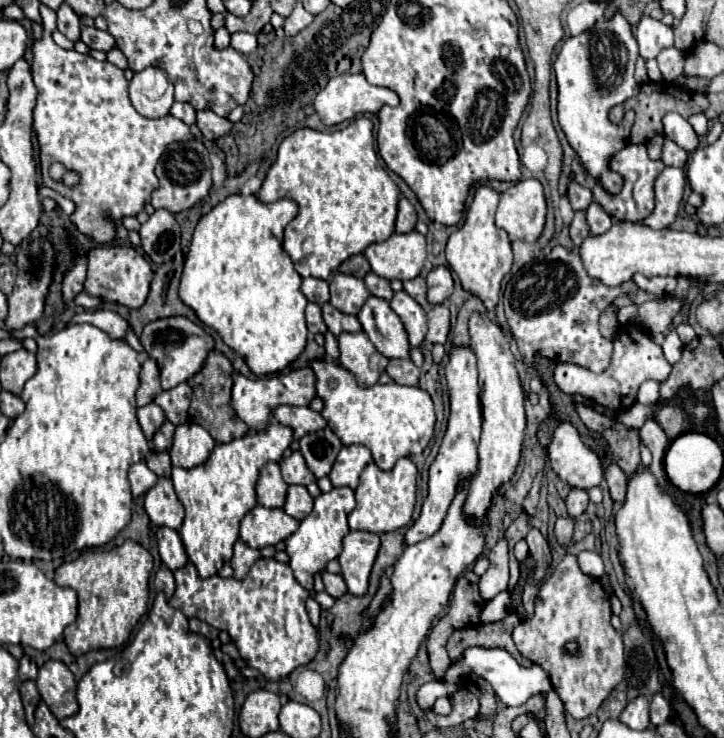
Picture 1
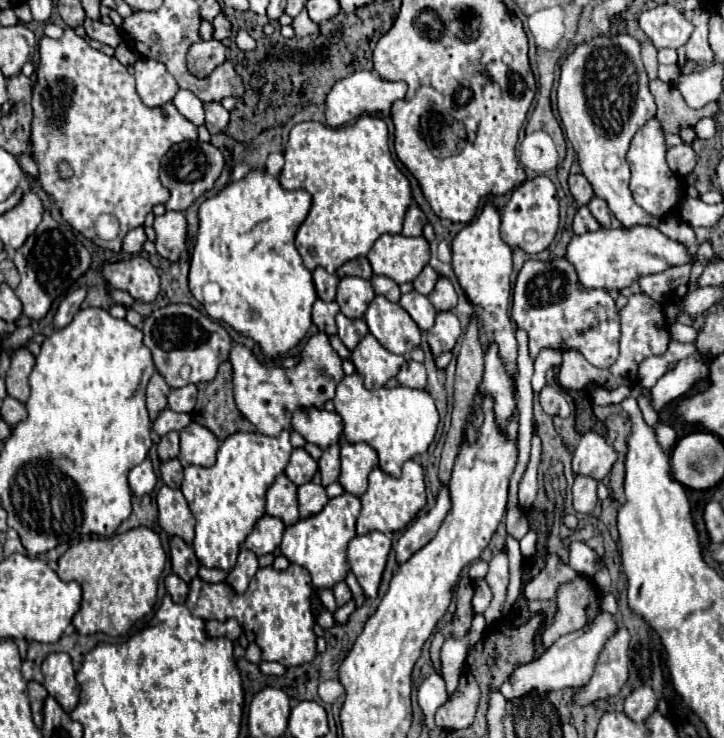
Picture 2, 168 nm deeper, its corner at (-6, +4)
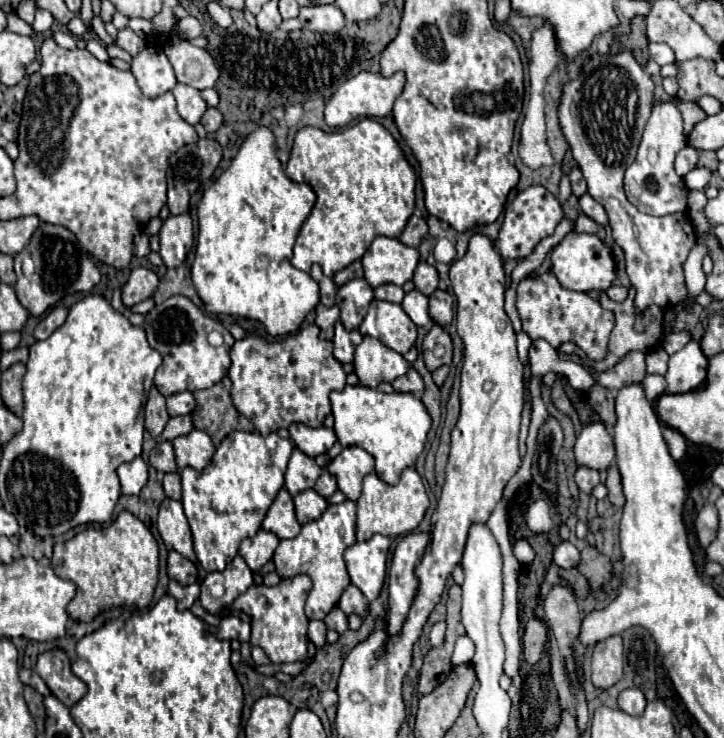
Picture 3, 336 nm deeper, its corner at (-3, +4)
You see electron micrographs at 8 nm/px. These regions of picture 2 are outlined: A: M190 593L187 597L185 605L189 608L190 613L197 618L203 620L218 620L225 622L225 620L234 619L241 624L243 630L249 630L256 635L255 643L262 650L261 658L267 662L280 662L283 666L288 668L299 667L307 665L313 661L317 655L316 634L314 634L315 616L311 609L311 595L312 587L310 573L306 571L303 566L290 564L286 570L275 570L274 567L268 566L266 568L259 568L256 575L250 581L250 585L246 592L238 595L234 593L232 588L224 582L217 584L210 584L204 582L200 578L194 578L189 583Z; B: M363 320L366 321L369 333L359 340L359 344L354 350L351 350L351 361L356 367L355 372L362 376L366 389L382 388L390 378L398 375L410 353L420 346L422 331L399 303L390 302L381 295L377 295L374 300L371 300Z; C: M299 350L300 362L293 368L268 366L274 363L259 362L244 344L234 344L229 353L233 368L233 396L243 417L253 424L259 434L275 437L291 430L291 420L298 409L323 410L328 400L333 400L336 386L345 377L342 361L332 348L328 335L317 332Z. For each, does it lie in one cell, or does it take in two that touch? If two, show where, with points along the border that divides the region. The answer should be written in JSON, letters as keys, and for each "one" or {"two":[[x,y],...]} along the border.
{"A":"one","B":{"two":[[369,333],[383,347],[407,358]]},"C":"one"}

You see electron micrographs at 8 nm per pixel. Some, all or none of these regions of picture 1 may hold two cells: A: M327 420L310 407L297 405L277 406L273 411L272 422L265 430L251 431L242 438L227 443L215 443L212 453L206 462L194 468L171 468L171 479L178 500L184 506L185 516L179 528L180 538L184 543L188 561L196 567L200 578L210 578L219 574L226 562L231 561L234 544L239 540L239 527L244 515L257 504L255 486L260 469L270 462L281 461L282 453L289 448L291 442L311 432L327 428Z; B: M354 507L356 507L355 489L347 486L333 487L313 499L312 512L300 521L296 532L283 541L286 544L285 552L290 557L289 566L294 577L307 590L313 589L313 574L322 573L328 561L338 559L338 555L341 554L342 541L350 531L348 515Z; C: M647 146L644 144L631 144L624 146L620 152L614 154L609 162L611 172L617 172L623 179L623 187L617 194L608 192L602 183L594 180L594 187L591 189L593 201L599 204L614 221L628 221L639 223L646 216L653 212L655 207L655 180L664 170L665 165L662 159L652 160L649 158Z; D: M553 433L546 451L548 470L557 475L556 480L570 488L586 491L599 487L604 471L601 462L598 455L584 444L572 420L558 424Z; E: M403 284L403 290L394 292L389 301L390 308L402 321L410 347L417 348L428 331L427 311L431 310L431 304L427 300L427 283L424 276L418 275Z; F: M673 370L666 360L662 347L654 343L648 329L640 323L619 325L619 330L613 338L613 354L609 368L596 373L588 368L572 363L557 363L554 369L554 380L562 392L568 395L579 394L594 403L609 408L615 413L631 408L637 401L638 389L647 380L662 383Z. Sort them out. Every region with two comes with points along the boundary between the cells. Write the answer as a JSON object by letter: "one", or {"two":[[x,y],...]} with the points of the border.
{"A":{"two":[[272,420],[274,419],[287,425],[293,431],[295,438]]},"B":"one","C":"one","D":"one","E":{"two":[[403,290],[415,300],[426,311]]},"F":"one"}

